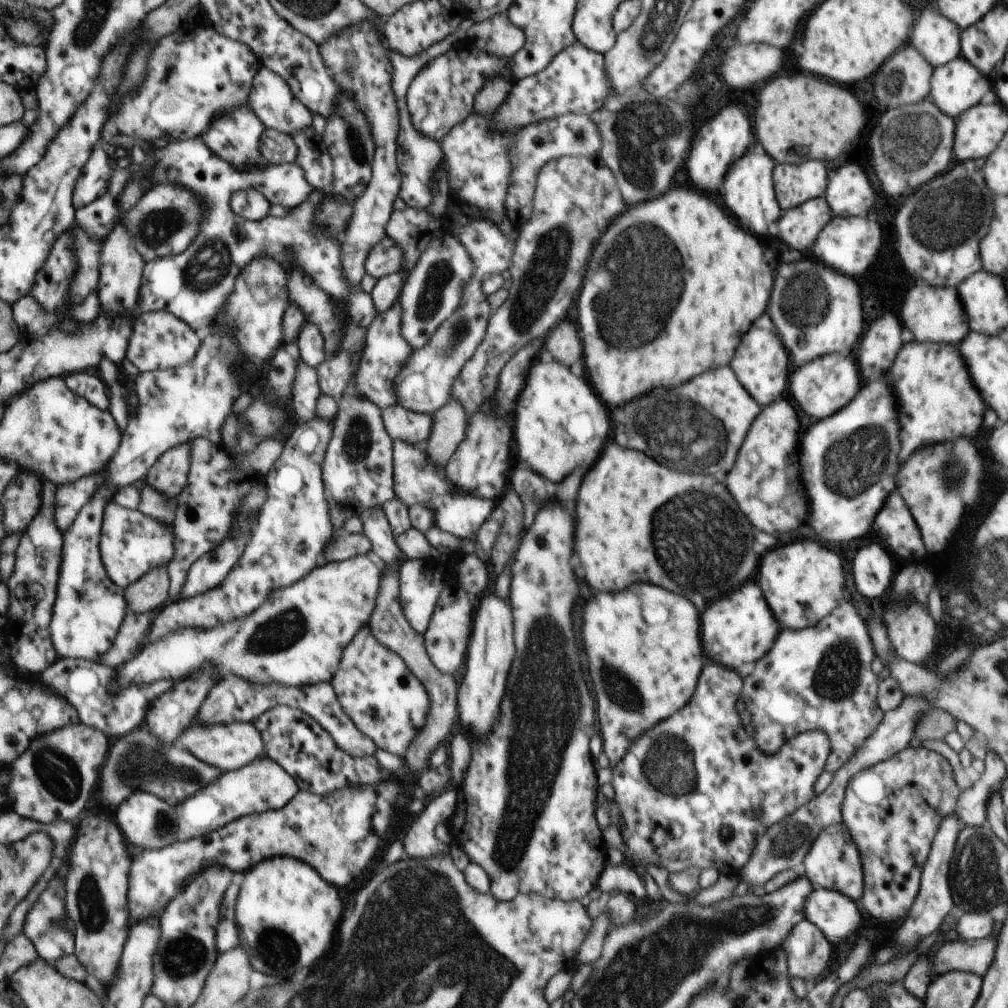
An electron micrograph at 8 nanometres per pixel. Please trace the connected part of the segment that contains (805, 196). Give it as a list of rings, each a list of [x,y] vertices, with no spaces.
[[[807,160],[802,164],[775,163],[773,186],[782,211],[824,197],[827,189],[826,163],[821,160]]]

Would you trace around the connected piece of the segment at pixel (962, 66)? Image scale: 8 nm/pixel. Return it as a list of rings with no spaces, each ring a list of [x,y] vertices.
[[[958,56],[934,69],[929,98],[944,114],[956,119],[993,88],[990,77],[976,70],[964,56]]]

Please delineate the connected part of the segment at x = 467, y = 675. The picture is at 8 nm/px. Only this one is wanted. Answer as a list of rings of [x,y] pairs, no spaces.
[[[490,594],[480,598],[472,618],[472,634],[466,651],[466,670],[458,688],[458,716],[472,736],[488,734],[490,726],[500,714],[500,700],[504,696],[504,684],[514,658],[514,622],[510,602]]]

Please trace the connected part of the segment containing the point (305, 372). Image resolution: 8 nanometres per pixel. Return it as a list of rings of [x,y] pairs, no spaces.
[[[298,360],[296,376],[292,384],[291,404],[299,424],[308,424],[315,417],[316,401],[322,394],[318,384],[316,367]]]

